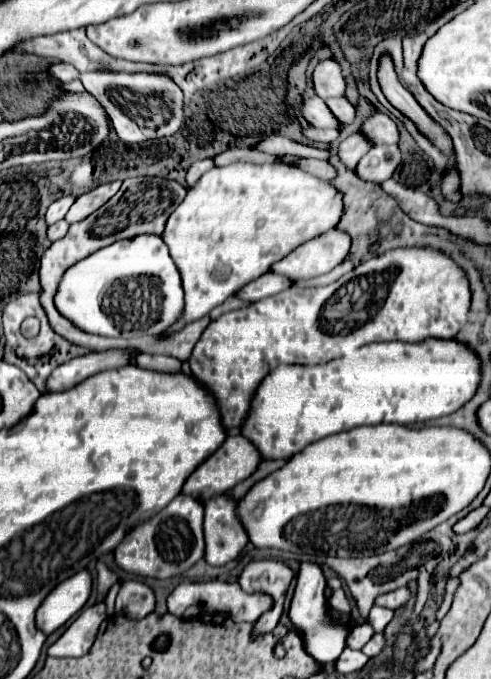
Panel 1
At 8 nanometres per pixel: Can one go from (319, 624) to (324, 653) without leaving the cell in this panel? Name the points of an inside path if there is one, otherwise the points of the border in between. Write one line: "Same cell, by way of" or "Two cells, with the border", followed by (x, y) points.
Same cell, by way of (323, 639)

